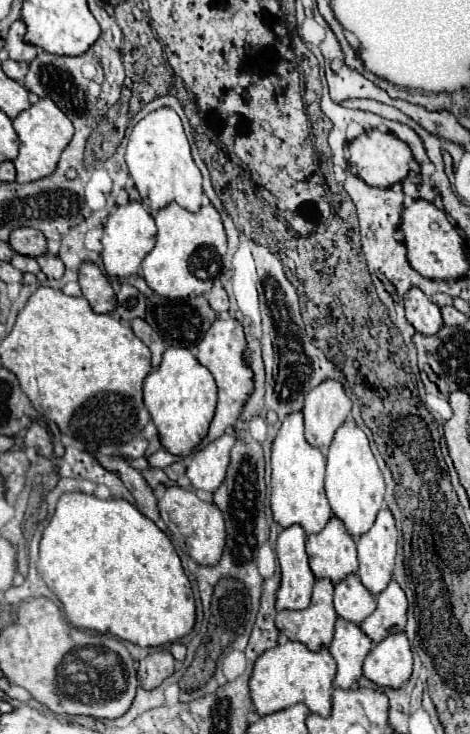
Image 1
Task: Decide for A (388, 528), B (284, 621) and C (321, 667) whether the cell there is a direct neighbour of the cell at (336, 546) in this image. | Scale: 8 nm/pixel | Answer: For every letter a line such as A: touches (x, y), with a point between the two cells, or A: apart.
A: touches (356, 557)
B: touches (326, 578)
C: apart

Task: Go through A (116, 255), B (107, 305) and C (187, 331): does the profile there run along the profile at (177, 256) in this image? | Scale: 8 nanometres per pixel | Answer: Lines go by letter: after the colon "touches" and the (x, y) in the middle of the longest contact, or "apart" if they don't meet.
A: touches (155, 237)
B: apart
C: touches (178, 298)

